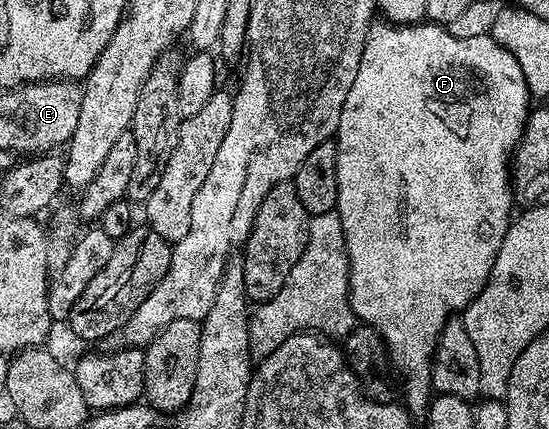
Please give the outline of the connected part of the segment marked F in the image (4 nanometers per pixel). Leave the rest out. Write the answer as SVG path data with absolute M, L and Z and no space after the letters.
M390 22L372 23L367 31L365 50L361 54L361 66L357 66L357 78L353 78L353 86L349 86L349 94L345 98L345 106L341 110L341 122L334 134L337 149L337 202L334 211L341 218L341 230L345 230L345 250L349 258L349 302L355 312L356 321L376 328L387 346L390 363L394 371L403 375L401 392L407 401L408 413L426 413L429 397L432 395L431 359L435 357L435 347L439 335L448 320L470 304L485 286L489 274L493 270L493 262L497 258L497 250L501 250L501 242L511 225L513 211L512 189L512 153L522 137L529 113L527 103L533 100L527 91L525 74L521 74L521 66L517 58L505 46L498 44L491 35L475 38L457 38L448 32L442 24L420 22L418 24L392 24Z

